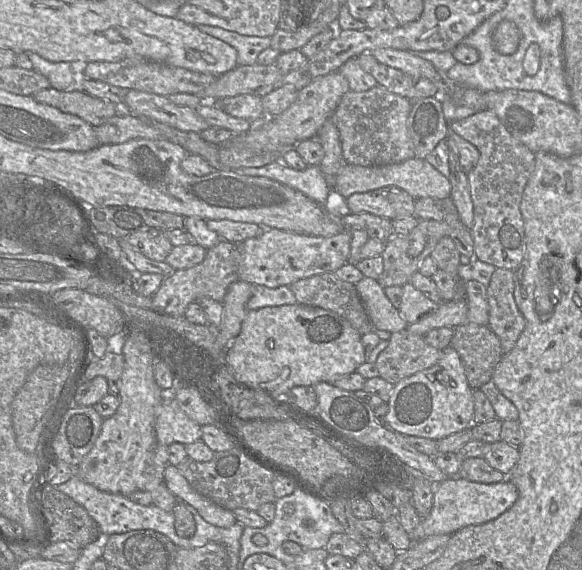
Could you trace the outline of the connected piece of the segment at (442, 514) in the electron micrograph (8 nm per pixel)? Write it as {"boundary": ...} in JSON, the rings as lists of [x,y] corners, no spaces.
{"boundary":[[[459,475],[448,477],[436,483],[431,511],[422,518],[415,535],[410,536],[414,542],[434,535],[452,535],[466,526],[494,520],[508,510],[517,501],[518,496],[517,487],[508,478],[497,483],[481,483]]]}

